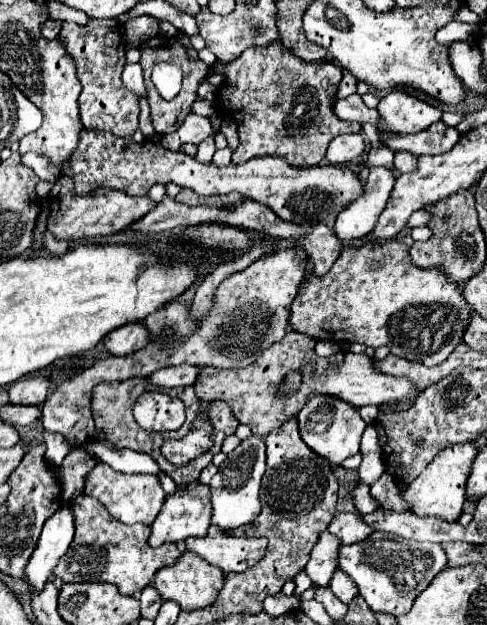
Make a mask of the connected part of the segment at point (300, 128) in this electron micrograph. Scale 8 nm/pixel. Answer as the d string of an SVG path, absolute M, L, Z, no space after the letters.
M272 44L266 48L248 48L234 62L216 66L216 72L222 72L226 76L226 80L222 82L216 94L218 112L220 116L230 118L238 124L240 146L236 148L232 156L232 164L242 164L258 156L278 156L278 158L284 158L292 166L318 166L332 138L340 134L360 132L360 124L344 122L336 118L336 114L332 112L336 86L342 78L342 70L336 68L332 62L306 64L298 56L294 56L290 50L286 50L282 44Z

